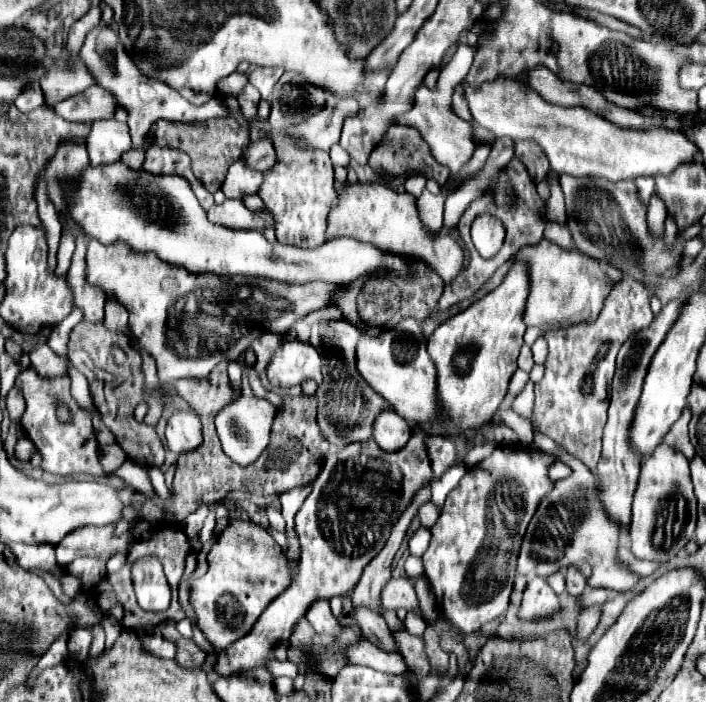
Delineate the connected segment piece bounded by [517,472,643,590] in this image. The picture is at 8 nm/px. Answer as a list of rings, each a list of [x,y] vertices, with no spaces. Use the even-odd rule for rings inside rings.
[[[593,472],[581,474],[581,480],[557,480],[553,484],[553,490],[547,494],[547,498],[543,498],[543,502],[537,506],[537,512],[533,516],[533,520],[529,522],[527,534],[523,538],[521,544],[521,552],[519,552],[519,564],[517,564],[517,572],[523,576],[549,576],[551,572],[555,572],[555,566],[551,564],[559,564],[559,566],[569,566],[569,564],[581,564],[583,560],[591,564],[593,574],[591,574],[591,586],[603,586],[603,588],[611,588],[611,590],[633,590],[643,576],[639,574],[631,574],[627,570],[627,566],[623,566],[623,562],[619,562],[619,554],[617,554],[617,542],[619,542],[619,526],[615,526],[615,522],[611,522],[611,518],[607,518],[607,514],[603,514],[603,506],[599,506],[599,480],[595,478]]]

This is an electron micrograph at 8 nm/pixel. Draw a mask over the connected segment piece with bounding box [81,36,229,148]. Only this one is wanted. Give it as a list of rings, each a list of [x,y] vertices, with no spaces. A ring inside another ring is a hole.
[[[87,36],[85,44],[81,48],[81,58],[83,58],[83,62],[87,62],[87,66],[91,66],[91,74],[95,74],[95,84],[99,84],[103,90],[111,92],[115,96],[115,100],[129,112],[127,124],[129,124],[129,130],[131,130],[133,148],[143,146],[143,136],[149,132],[149,126],[159,118],[185,120],[185,122],[195,120],[197,122],[197,120],[207,120],[207,118],[225,118],[229,114],[225,98],[221,94],[213,96],[207,104],[203,104],[199,108],[191,106],[185,98],[166,84],[161,84],[157,80],[151,80],[151,78],[143,76],[139,72],[139,68],[135,66],[133,58],[127,54],[127,50],[121,44],[117,44],[113,50],[107,50],[107,54],[99,52],[99,48],[103,44],[107,44],[107,42],[95,42],[91,36]],[[201,114],[203,114],[203,118],[201,118]]]

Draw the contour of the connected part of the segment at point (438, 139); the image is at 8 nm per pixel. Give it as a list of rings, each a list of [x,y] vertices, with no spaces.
[[[461,44],[455,52],[455,58],[441,70],[441,76],[439,76],[439,82],[437,82],[436,89],[429,90],[425,86],[419,86],[419,90],[415,92],[415,106],[411,112],[403,114],[397,118],[397,124],[405,124],[405,126],[415,126],[421,136],[425,138],[425,142],[429,144],[435,160],[443,166],[449,168],[451,180],[455,180],[455,184],[449,184],[447,186],[448,194],[453,194],[465,180],[459,180],[457,174],[459,174],[459,168],[463,164],[467,164],[477,148],[477,142],[473,140],[473,132],[471,132],[471,124],[461,120],[457,114],[453,114],[451,110],[451,116],[449,116],[449,109],[452,105],[452,94],[454,88],[467,76],[469,68],[471,68],[471,62],[475,60],[475,54],[479,50],[479,44]]]

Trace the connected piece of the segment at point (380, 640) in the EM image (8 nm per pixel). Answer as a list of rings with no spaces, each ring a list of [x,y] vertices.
[[[353,608],[351,616],[371,642],[375,642],[377,646],[381,646],[387,652],[399,652],[397,642],[393,642],[393,638],[391,638],[393,630],[387,626],[383,616],[375,614],[369,608]]]

